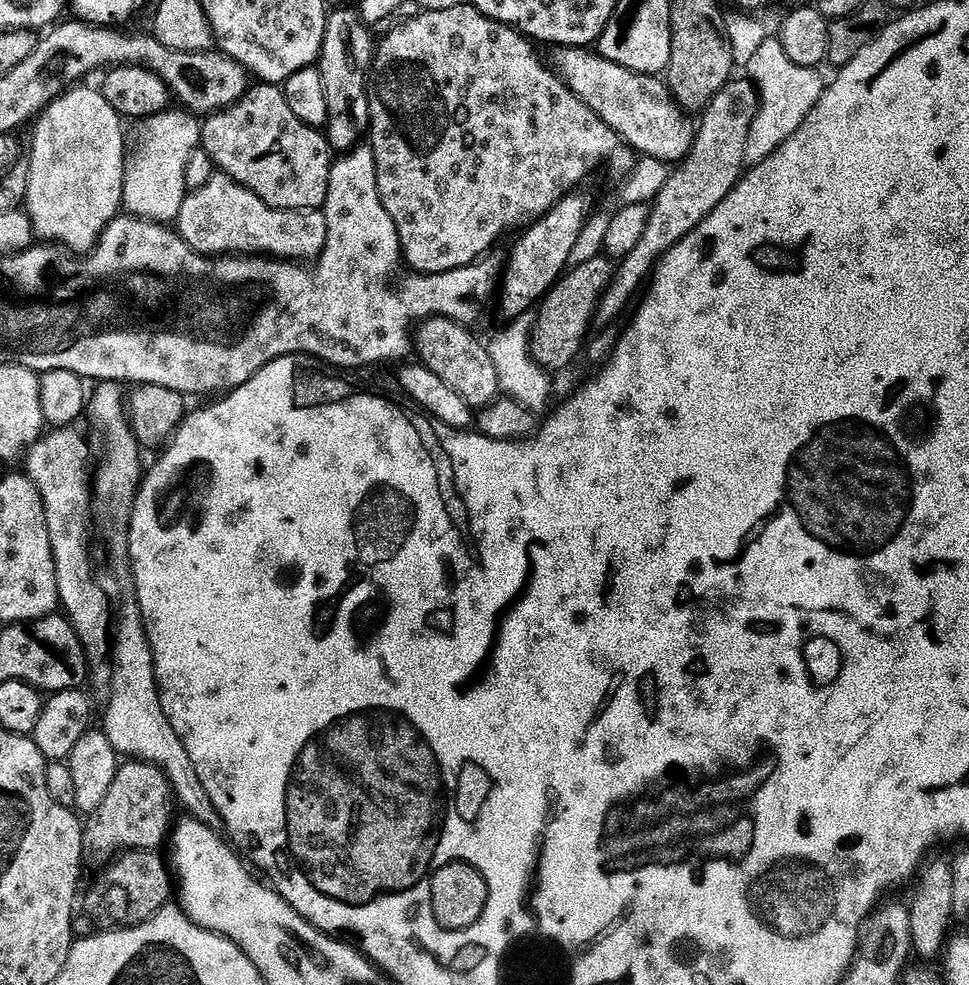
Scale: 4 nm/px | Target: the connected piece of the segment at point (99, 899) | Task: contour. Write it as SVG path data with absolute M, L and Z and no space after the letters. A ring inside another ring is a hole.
M128 850L113 860L116 861L93 882L88 897L82 900L82 908L84 904L93 921L96 919L104 924L100 926L113 929L133 928L135 924L145 924L154 914L169 907L171 900L168 899L174 896L174 880L165 857L159 851Z

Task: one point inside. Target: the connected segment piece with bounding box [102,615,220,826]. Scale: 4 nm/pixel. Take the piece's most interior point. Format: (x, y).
(137, 727)

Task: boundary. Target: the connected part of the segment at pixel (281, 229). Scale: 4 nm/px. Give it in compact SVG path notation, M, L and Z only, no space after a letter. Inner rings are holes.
M215 174L208 181L205 182L201 188L193 187L191 191L185 195L182 202L182 210L180 211L180 218L178 221L178 231L180 237L188 243L193 250L201 252L203 256L227 256L229 254L255 254L257 256L266 256L269 258L279 258L289 262L312 262L320 255L320 251L326 246L328 241L328 227L326 226L326 218L323 211L313 210L311 212L287 212L286 210L278 210L272 208L266 202L262 202L262 198L258 198L250 190L246 190L241 184L234 182L230 177L223 174Z

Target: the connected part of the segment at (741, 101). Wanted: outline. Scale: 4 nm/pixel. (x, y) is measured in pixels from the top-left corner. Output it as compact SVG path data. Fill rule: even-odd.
M733 78L726 86L722 86L722 90L718 90L718 94L714 94L699 117L692 151L677 167L681 168L669 175L661 192L652 200L646 230L638 246L634 246L634 250L630 250L630 254L623 256L615 265L610 286L604 292L596 311L597 325L612 326L627 310L628 303L637 299L646 279L664 259L664 255L679 240L686 239L735 190L746 171L746 138L750 138L750 126L759 109L760 93L747 78Z

